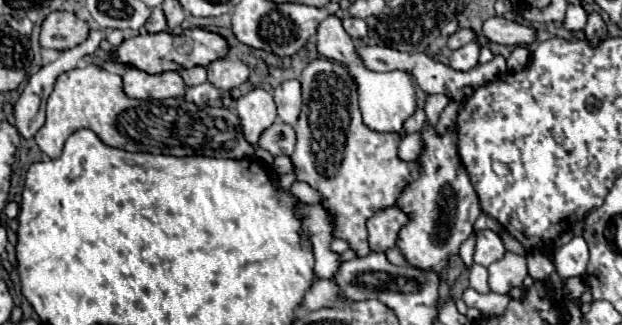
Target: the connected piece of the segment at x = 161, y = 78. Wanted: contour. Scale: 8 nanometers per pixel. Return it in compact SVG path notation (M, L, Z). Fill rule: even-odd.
M125 66L123 92L129 98L175 98L185 94L185 84L181 82L179 72L161 72L147 74L133 66Z

